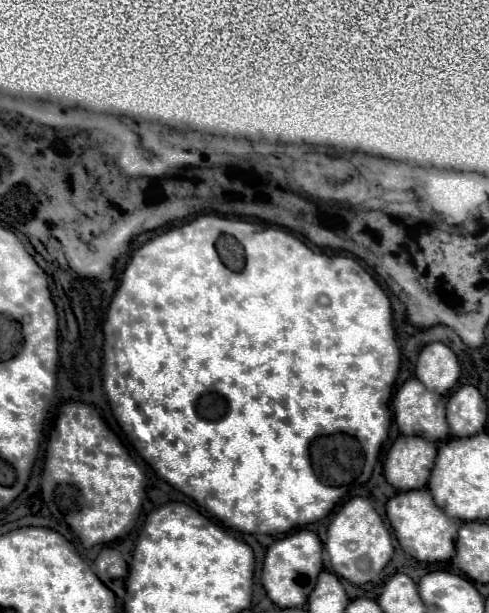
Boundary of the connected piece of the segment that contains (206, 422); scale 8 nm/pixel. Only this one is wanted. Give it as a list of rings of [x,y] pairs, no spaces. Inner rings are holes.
[[[199,216],[181,228],[173,228],[161,236],[155,236],[141,250],[137,250],[131,264],[123,272],[121,282],[123,288],[117,288],[103,326],[103,388],[121,430],[129,436],[141,458],[155,472],[159,472],[183,494],[193,498],[211,516],[219,518],[227,528],[247,534],[285,534],[297,526],[317,522],[331,512],[331,508],[347,494],[349,486],[351,491],[347,497],[363,496],[361,486],[365,486],[365,482],[371,478],[375,465],[380,464],[383,470],[384,459],[379,456],[384,454],[383,445],[388,440],[392,421],[395,421],[389,406],[392,406],[395,395],[401,354],[389,298],[357,260],[337,254],[315,254],[299,238],[279,228],[261,228],[257,232],[255,224],[251,222],[227,220],[219,216]],[[223,232],[235,236],[247,250],[247,266],[243,272],[231,272],[217,258],[215,240]],[[149,306],[155,308],[157,322],[153,326],[147,320]]]

